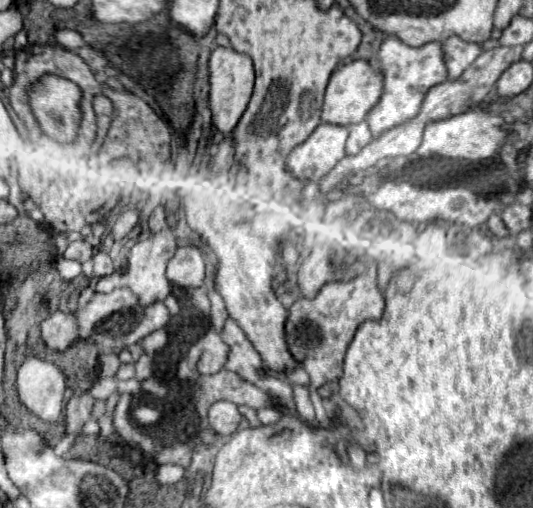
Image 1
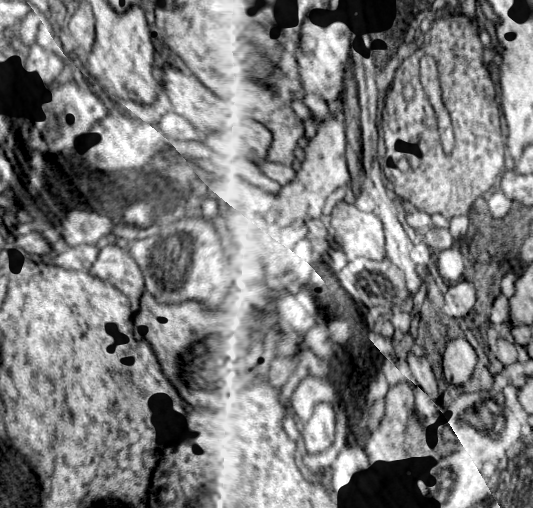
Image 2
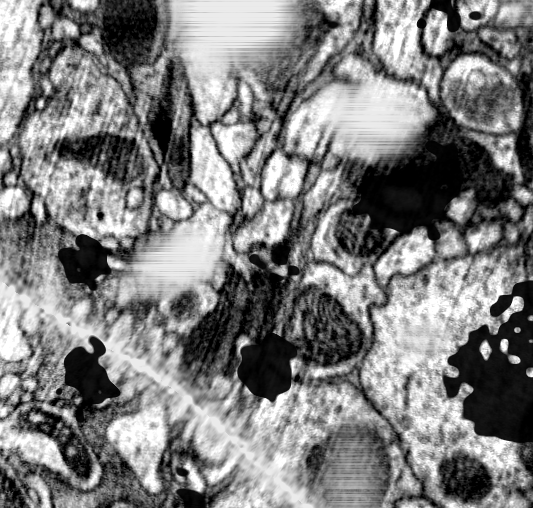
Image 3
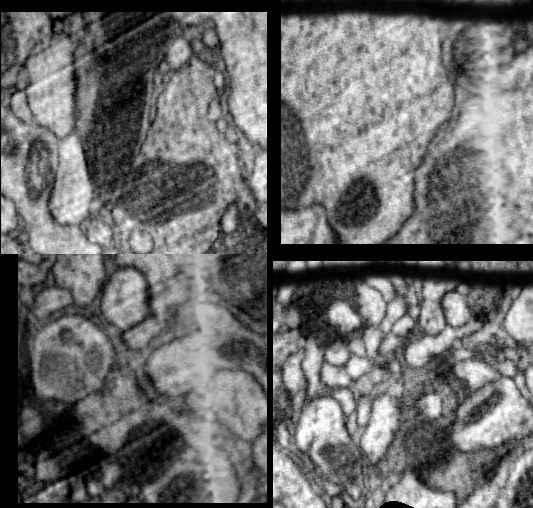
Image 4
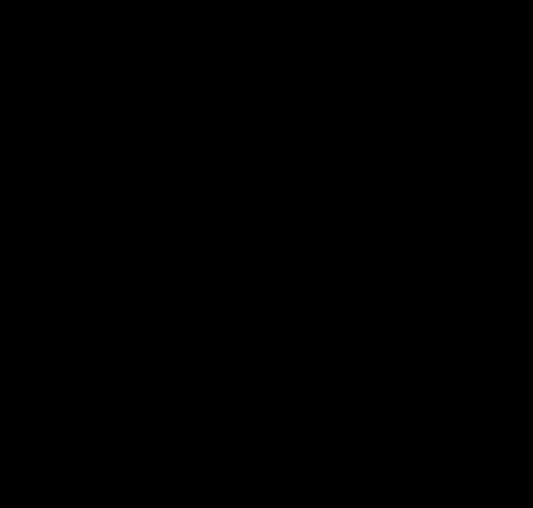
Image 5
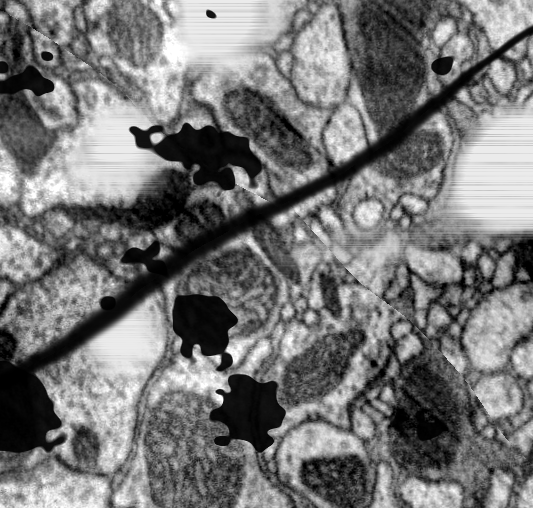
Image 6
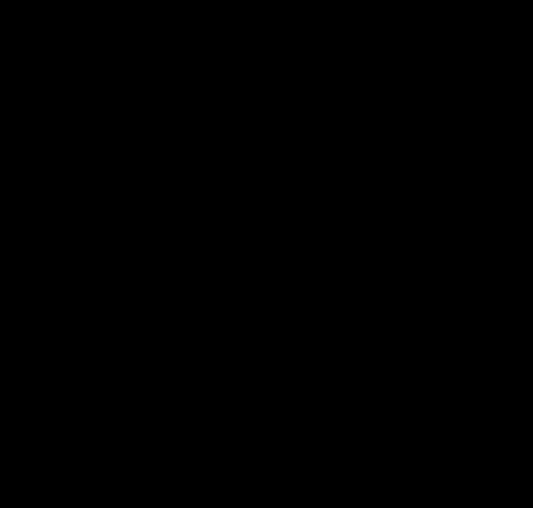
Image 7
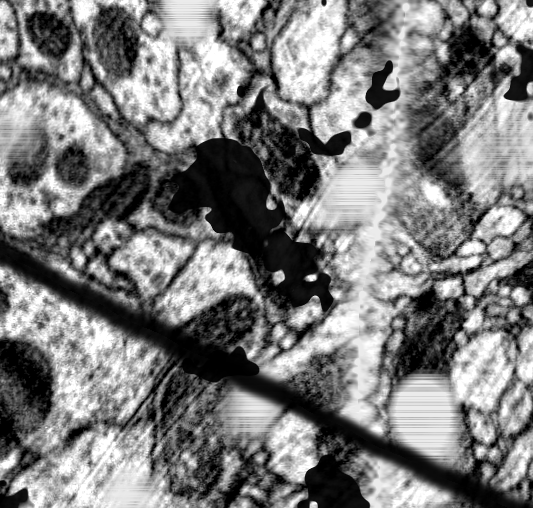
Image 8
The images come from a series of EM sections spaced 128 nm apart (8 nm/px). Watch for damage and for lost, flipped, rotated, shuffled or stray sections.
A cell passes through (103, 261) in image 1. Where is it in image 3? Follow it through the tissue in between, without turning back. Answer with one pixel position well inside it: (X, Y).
(127, 293)

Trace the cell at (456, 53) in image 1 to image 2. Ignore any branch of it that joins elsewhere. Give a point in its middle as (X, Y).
(83, 25)

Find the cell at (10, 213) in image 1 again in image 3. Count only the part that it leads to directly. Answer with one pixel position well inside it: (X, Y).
(10, 204)

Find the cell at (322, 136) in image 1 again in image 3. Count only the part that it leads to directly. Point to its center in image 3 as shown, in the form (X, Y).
(280, 177)

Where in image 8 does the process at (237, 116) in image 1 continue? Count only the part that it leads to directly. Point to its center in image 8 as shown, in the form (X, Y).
(303, 52)

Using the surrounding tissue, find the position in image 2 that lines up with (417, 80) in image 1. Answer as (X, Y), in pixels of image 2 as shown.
(116, 60)

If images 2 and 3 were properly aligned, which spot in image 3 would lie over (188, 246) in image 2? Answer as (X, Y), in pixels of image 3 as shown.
(347, 231)

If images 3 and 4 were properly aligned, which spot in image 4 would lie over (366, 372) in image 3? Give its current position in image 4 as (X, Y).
(450, 100)

